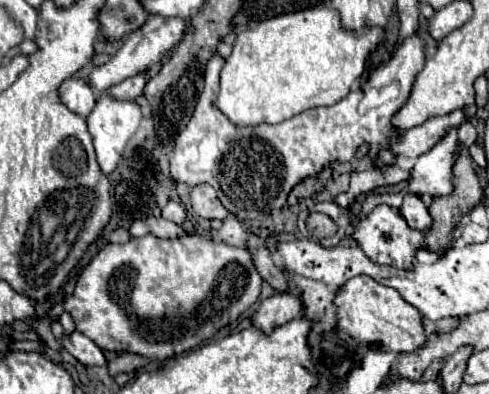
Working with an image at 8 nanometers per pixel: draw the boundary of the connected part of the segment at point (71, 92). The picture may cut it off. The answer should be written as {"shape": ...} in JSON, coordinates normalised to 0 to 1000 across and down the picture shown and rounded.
{"shape":[[[139,198],[135,208],[127,208],[119,234],[127,264],[135,264],[139,279],[155,284],[168,299],[176,299],[196,264],[196,239],[176,198]]]}

